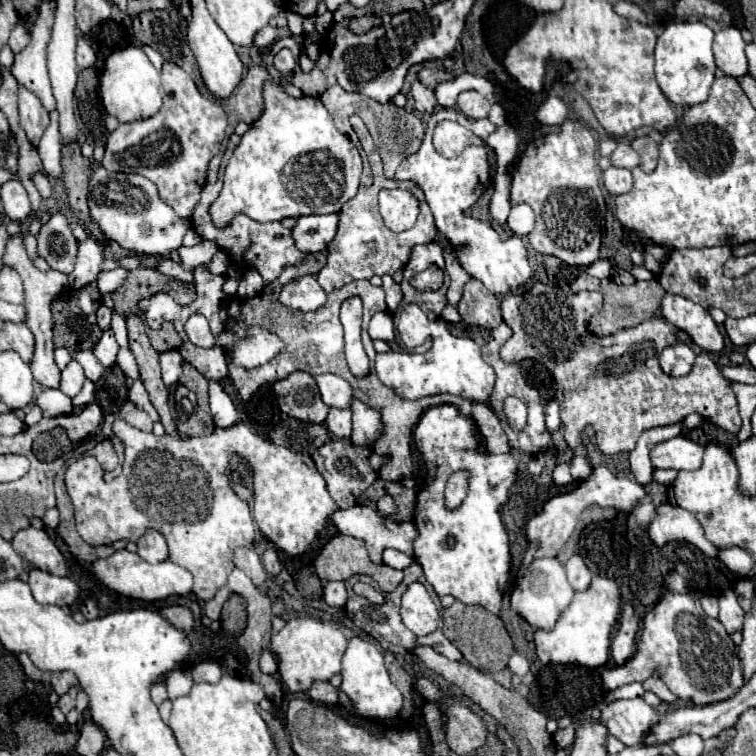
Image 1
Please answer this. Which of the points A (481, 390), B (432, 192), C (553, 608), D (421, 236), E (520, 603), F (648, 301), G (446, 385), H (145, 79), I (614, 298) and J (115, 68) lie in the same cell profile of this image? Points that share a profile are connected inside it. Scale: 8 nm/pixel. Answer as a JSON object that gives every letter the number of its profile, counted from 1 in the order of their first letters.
{"A":1,"B":2,"C":3,"D":4,"E":3,"F":5,"G":1,"H":6,"I":5,"J":6}

